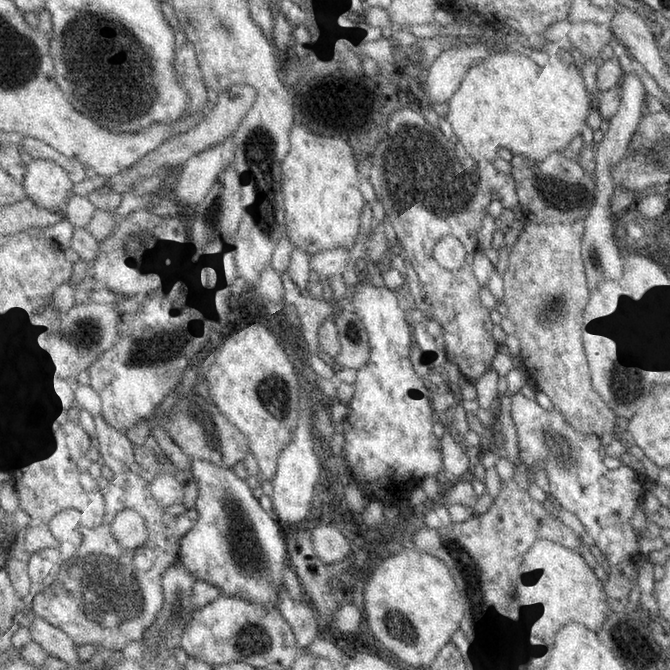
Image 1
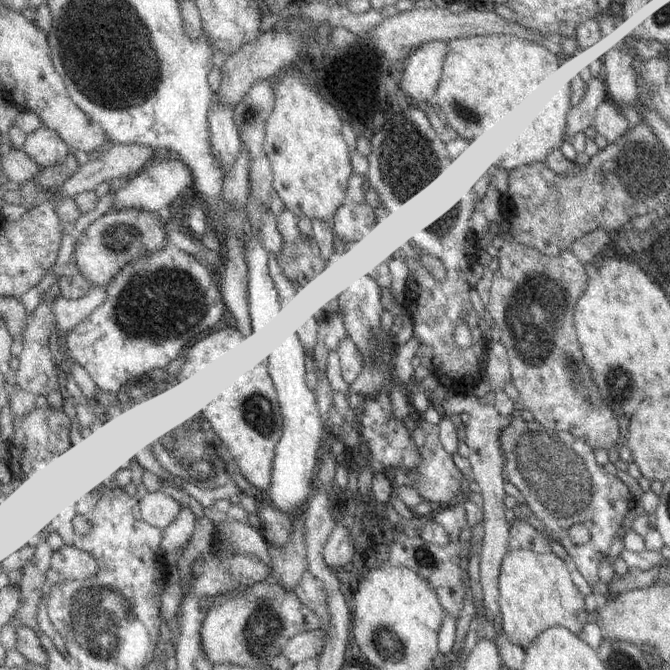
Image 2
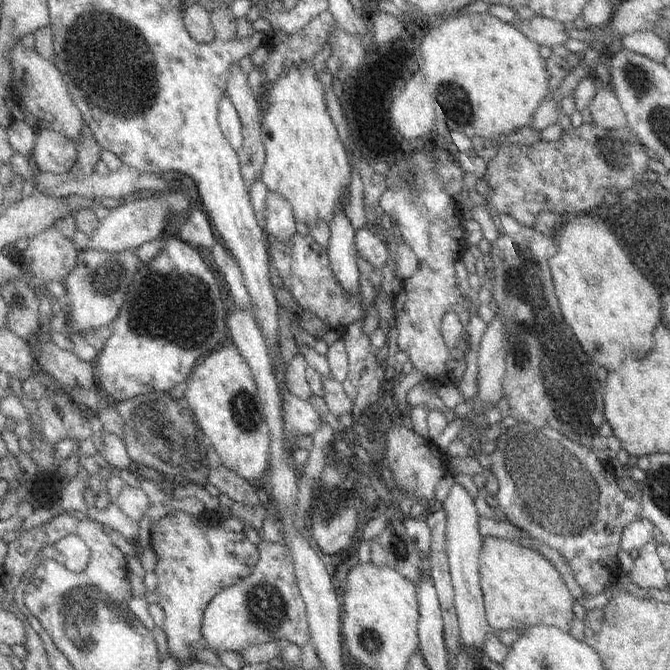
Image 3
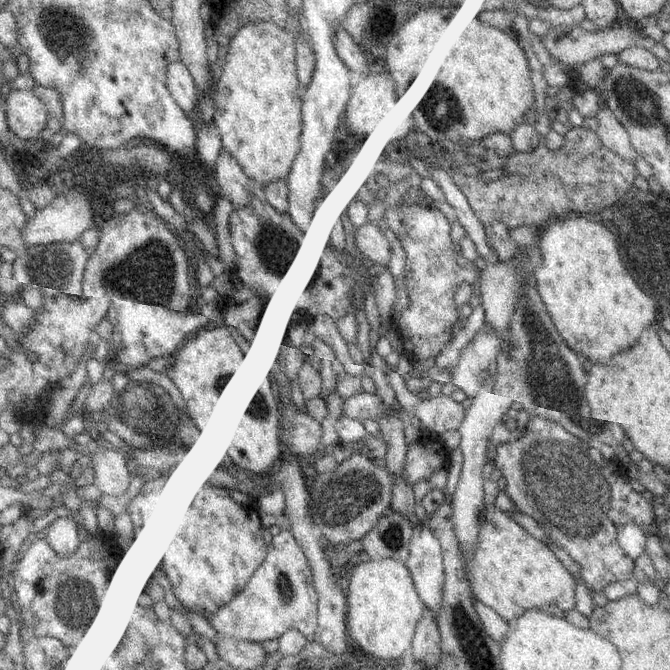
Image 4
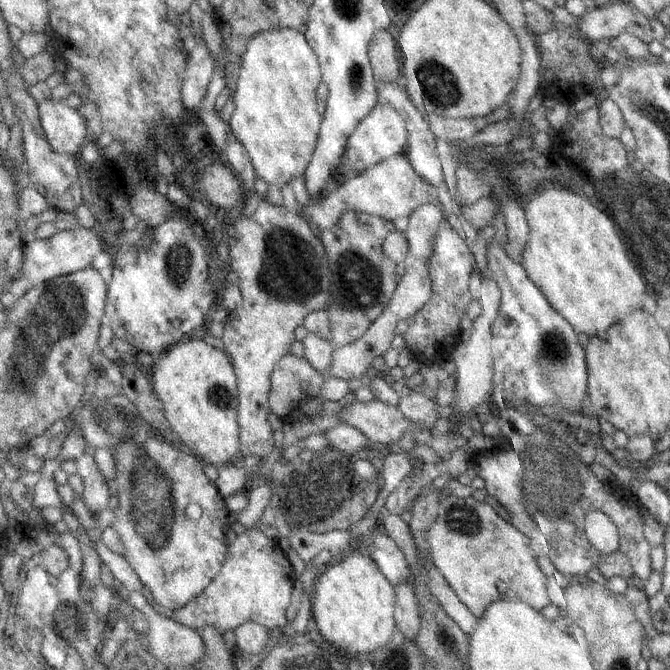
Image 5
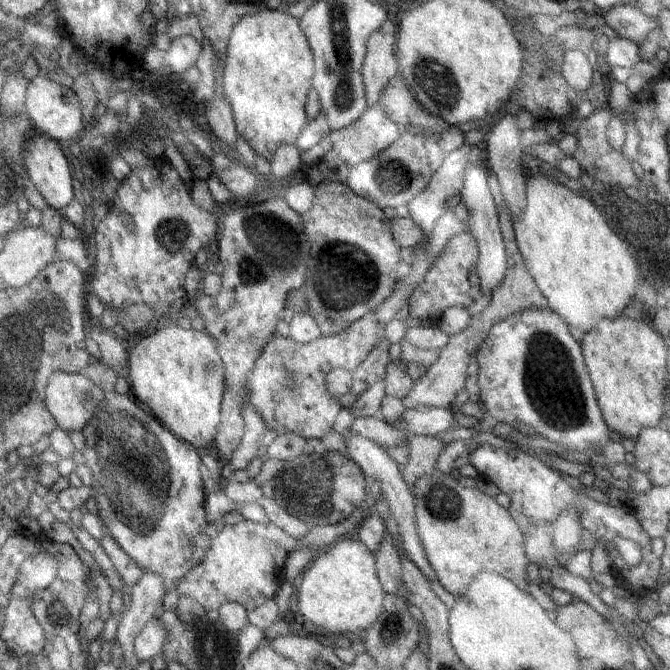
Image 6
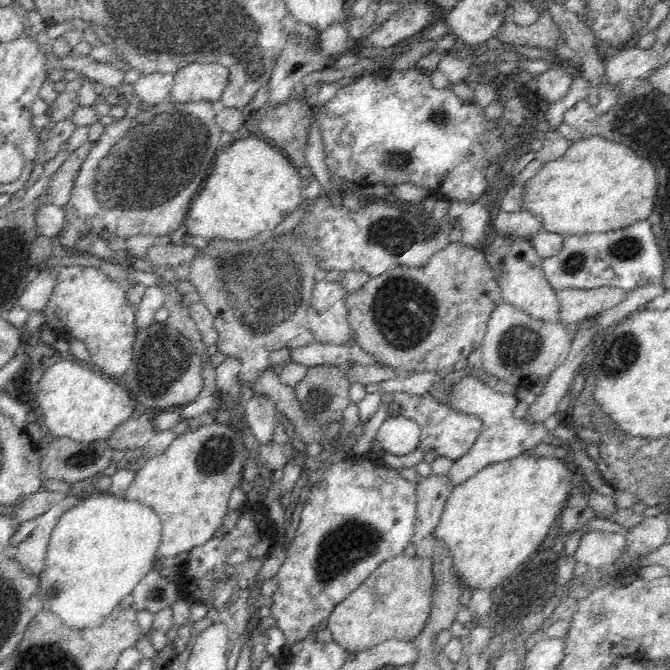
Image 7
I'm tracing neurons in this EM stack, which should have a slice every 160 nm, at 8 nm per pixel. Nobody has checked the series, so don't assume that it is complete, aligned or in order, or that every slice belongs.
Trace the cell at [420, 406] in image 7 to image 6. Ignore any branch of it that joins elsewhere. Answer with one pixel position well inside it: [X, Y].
[448, 283]

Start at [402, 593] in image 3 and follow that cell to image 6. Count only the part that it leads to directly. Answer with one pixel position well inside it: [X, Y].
[341, 590]

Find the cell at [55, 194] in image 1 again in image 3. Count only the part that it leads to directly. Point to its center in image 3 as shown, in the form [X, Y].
[54, 152]

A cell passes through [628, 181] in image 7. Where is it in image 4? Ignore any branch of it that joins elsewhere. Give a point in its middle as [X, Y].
[258, 108]

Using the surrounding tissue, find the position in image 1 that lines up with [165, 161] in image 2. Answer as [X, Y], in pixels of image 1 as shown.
[163, 181]

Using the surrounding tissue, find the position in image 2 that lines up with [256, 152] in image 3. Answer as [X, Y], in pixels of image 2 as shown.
[242, 130]

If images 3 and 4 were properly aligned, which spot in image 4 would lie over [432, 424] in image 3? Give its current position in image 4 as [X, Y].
[450, 422]

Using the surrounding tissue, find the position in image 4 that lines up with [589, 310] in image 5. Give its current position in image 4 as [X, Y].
[588, 323]

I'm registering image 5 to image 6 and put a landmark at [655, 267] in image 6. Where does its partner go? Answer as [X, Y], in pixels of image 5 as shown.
[651, 257]

